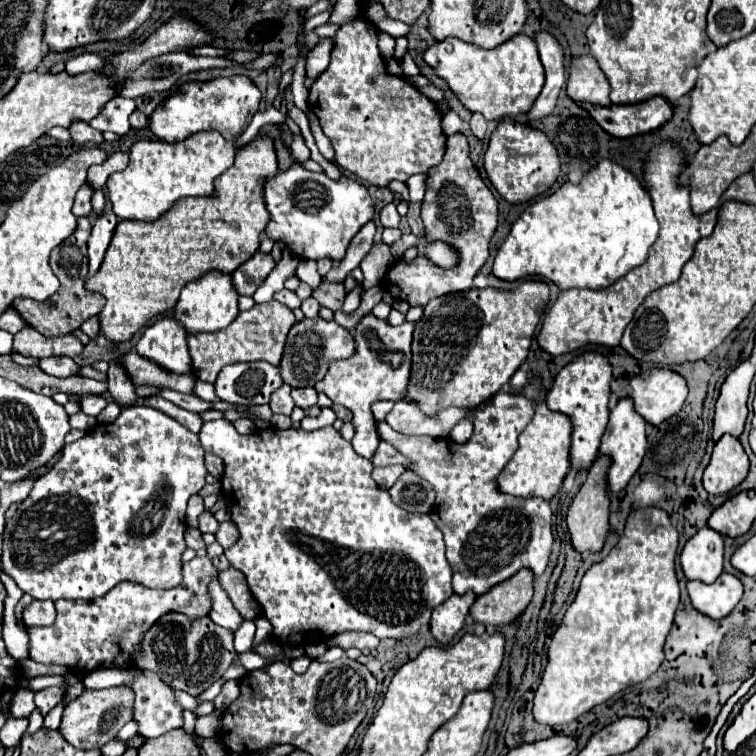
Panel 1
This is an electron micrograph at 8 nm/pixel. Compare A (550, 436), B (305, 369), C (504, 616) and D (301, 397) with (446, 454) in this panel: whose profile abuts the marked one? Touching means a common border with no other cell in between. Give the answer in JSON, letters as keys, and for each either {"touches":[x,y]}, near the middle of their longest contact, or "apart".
{"A":{"touches":[510,459]},"B":"apart","C":{"touches":[507,580]},"D":"apart"}

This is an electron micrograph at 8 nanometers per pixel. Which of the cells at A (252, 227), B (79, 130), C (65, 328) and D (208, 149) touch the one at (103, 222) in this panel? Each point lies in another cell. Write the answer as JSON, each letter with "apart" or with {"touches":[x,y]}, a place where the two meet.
{"A":{"touches":[106,250]},"B":"apart","C":{"touches":[87,251]},"D":{"touches":[115,215]}}

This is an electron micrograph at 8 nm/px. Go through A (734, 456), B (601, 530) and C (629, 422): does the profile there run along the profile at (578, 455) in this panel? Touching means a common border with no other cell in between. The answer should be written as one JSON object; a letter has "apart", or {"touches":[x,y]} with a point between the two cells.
{"A":"apart","B":{"touches":[590,465]},"C":{"touches":[603,433]}}

